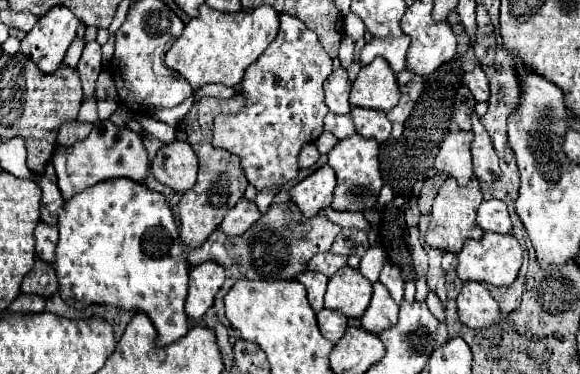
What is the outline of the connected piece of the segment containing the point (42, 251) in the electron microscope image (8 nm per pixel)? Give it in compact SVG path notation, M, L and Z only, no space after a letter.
M39 223L35 229L35 241L37 241L37 257L47 261L47 263L55 263L55 245L59 241L59 231L57 227Z

